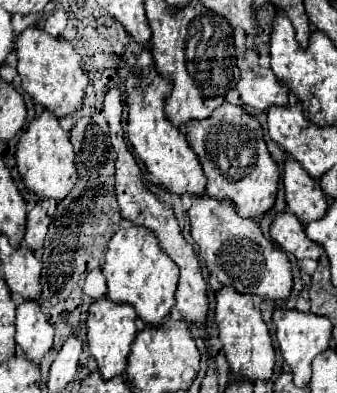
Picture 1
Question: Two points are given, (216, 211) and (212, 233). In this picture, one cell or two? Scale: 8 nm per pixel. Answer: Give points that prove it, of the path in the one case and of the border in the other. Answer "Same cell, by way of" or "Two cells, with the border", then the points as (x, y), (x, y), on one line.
Same cell, by way of (224, 225)

